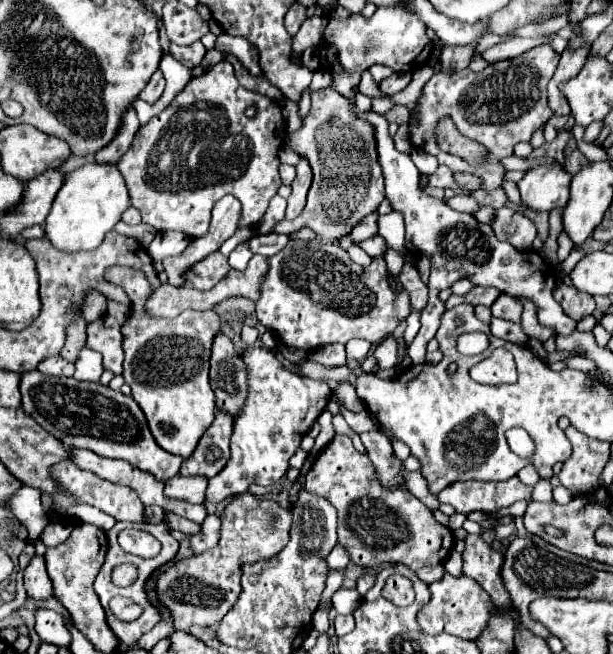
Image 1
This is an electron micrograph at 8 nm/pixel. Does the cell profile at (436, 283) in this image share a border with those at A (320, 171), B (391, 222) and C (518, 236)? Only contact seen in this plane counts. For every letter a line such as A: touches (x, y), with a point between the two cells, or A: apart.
A: touches (376, 146)
B: touches (404, 226)
C: touches (507, 241)

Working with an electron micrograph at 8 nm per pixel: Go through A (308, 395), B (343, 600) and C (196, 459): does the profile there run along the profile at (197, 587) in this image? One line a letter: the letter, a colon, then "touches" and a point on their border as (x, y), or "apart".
A: touches (242, 493)
B: apart
C: apart

